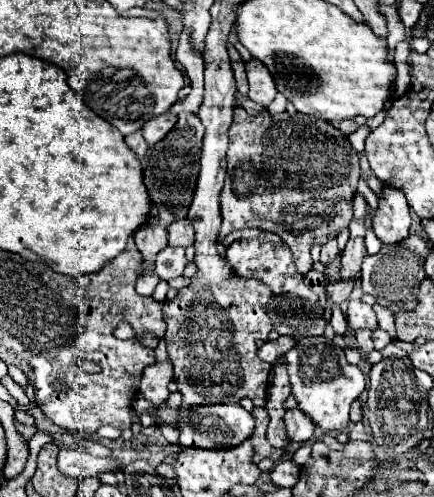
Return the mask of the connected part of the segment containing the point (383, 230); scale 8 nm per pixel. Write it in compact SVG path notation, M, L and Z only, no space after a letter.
M387 183L377 197L377 211L373 217L375 235L383 243L399 243L409 235L411 227L411 209L405 195Z

